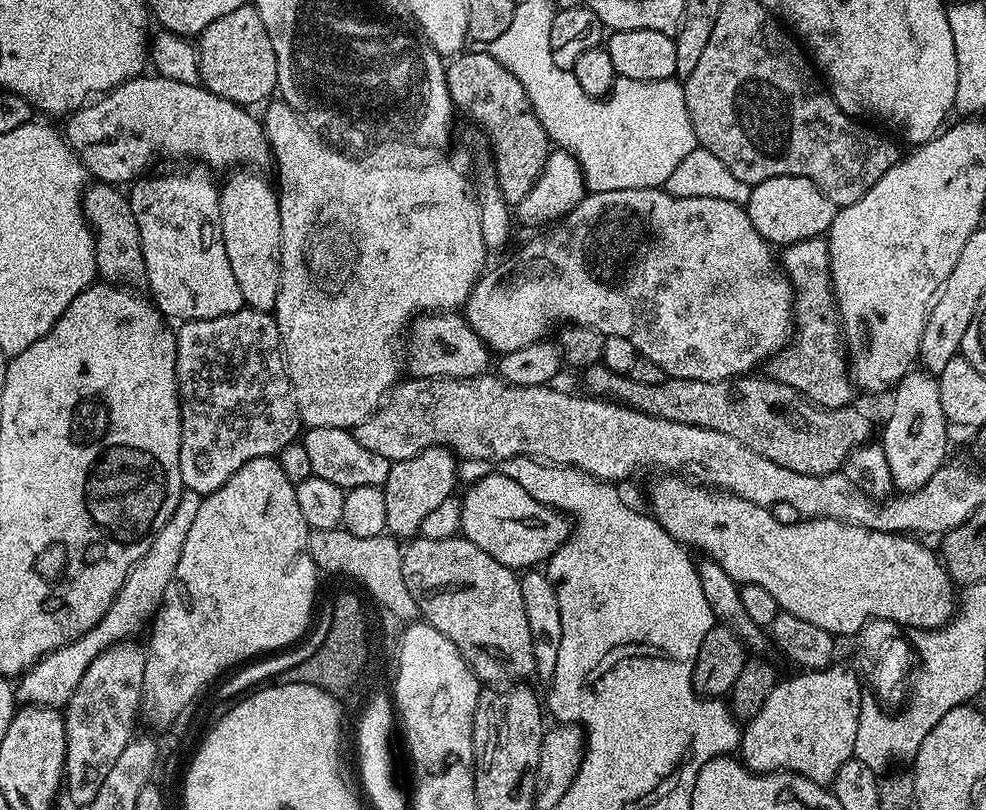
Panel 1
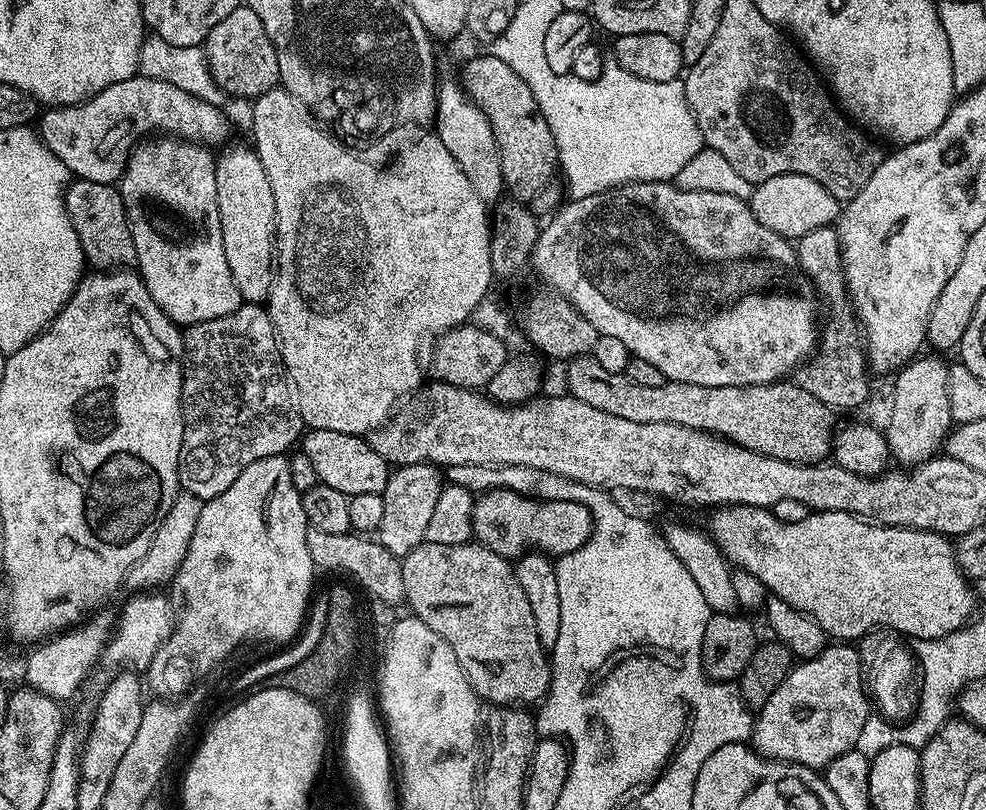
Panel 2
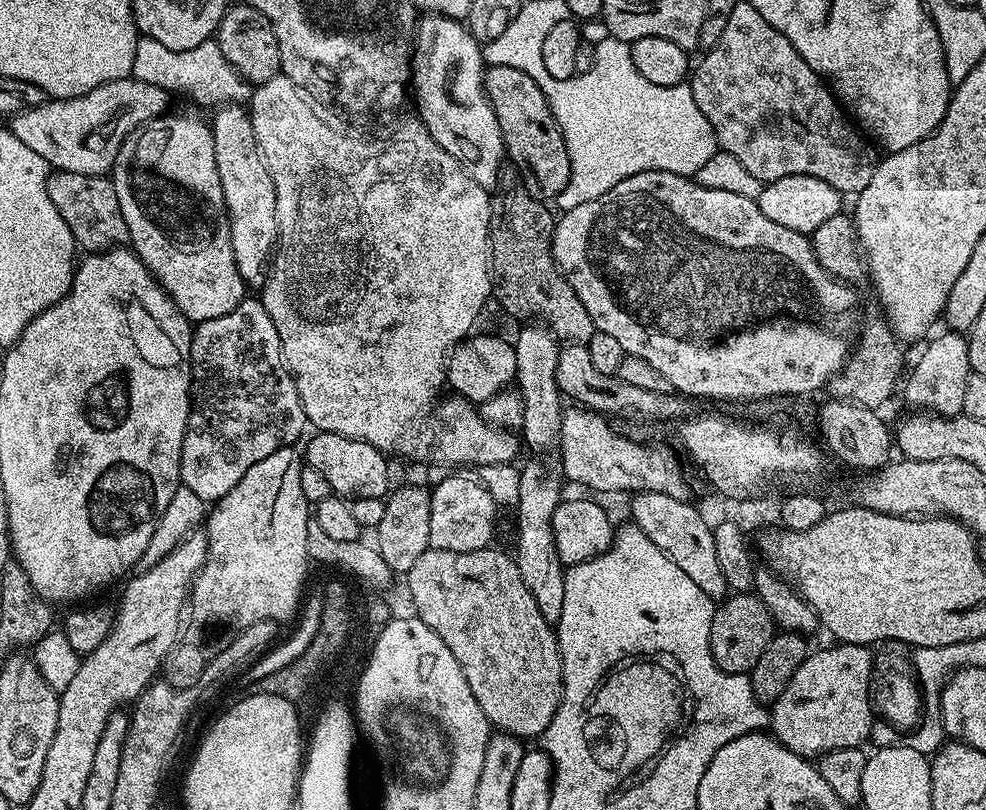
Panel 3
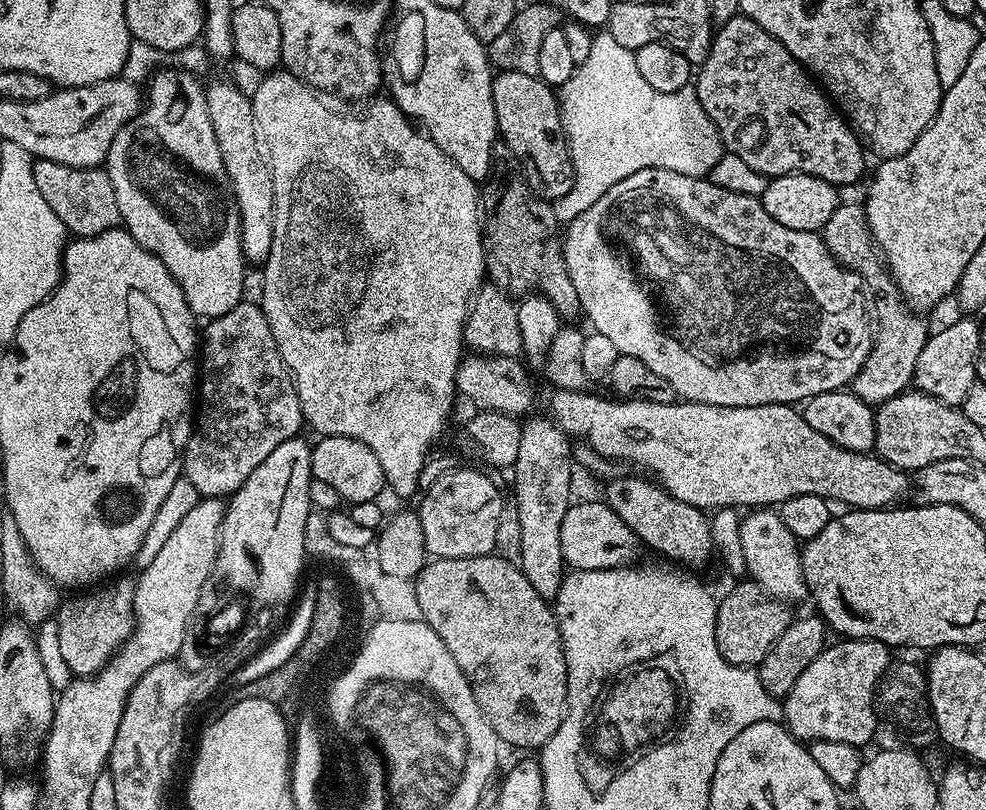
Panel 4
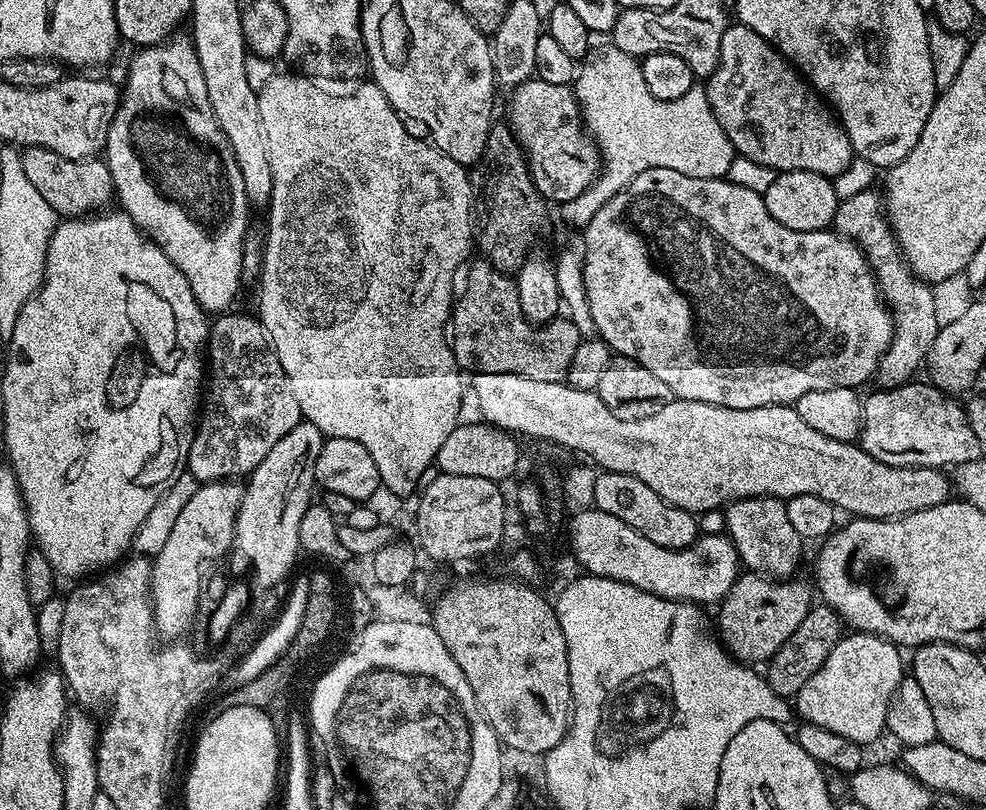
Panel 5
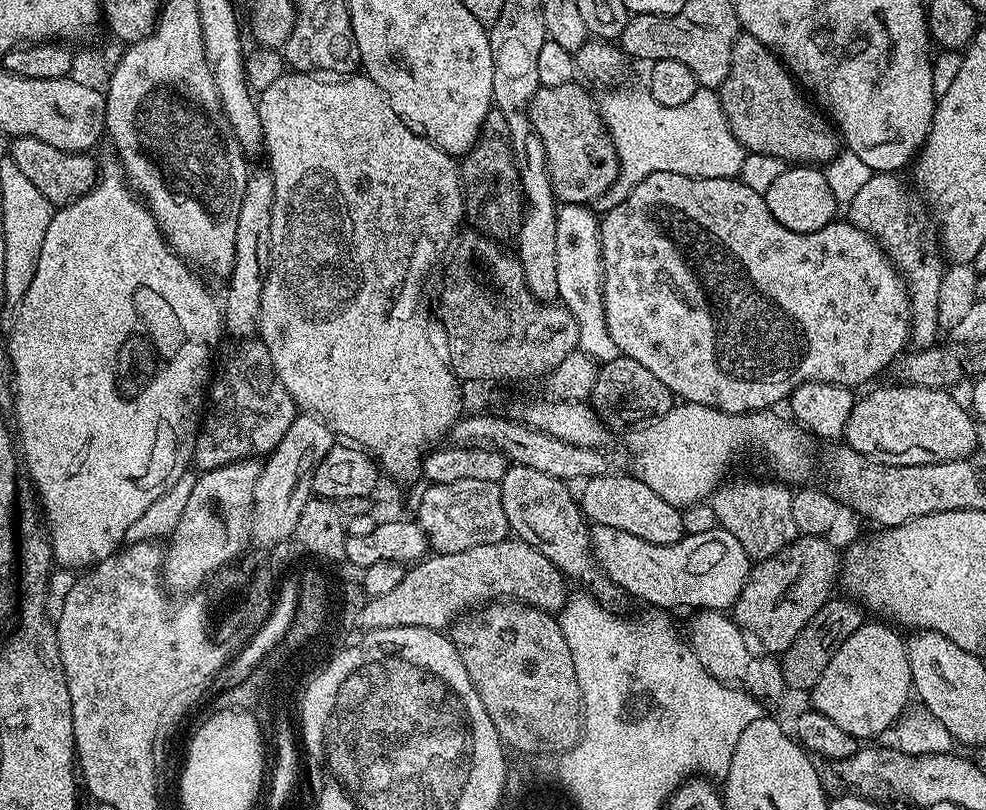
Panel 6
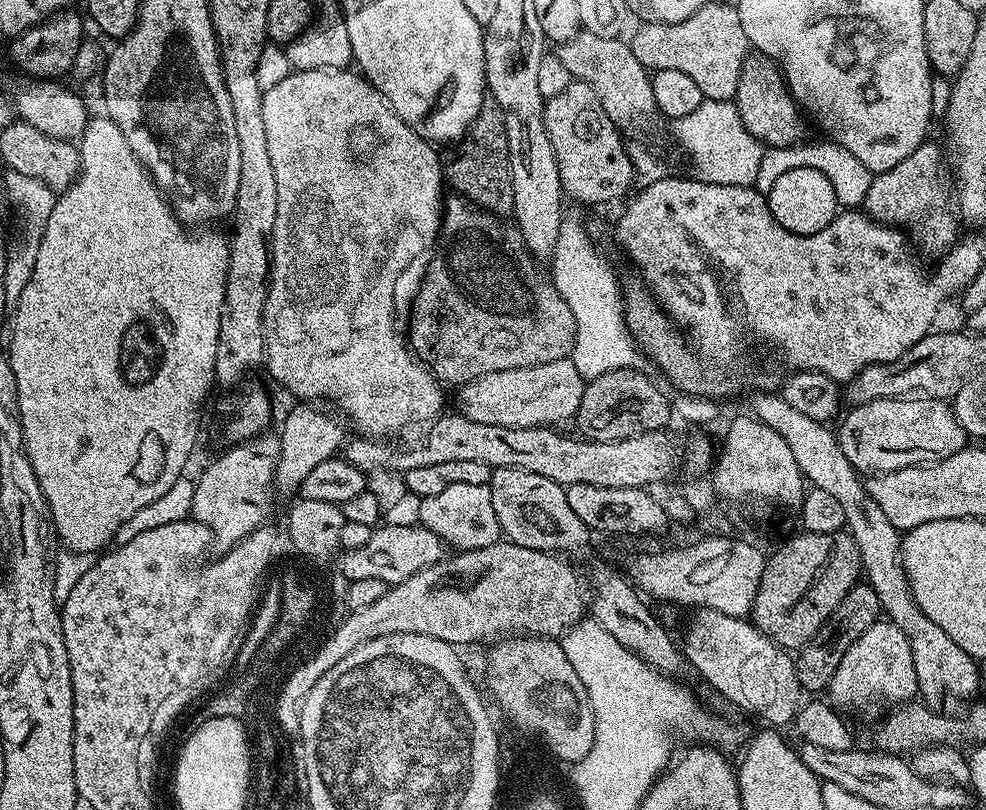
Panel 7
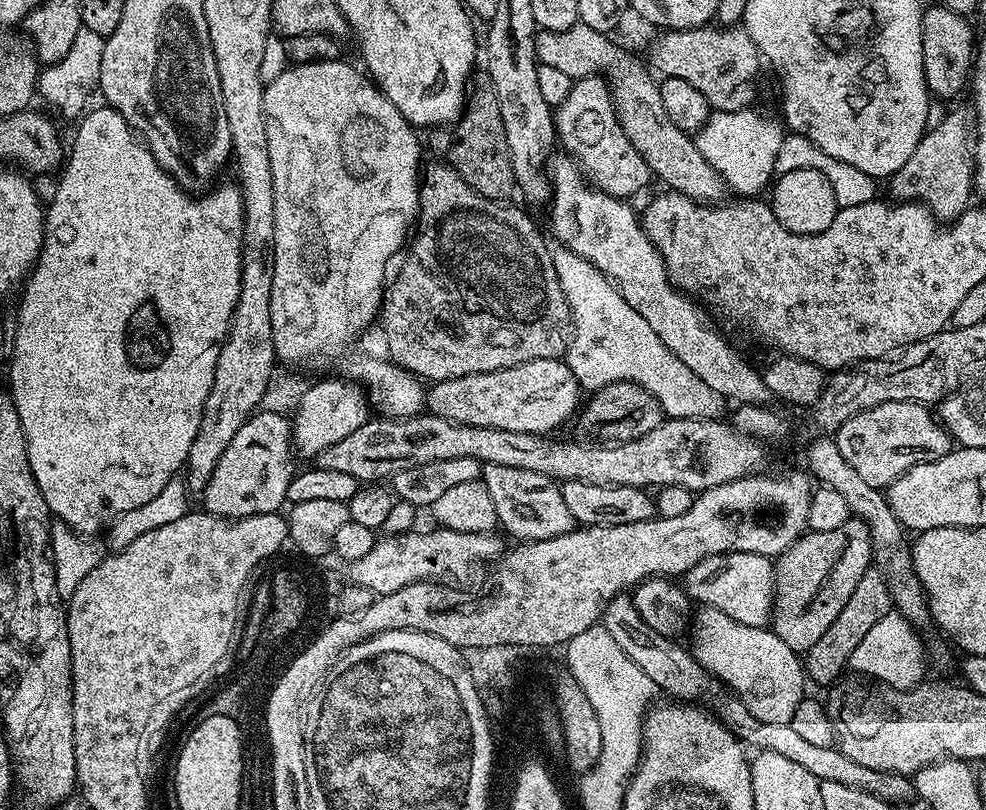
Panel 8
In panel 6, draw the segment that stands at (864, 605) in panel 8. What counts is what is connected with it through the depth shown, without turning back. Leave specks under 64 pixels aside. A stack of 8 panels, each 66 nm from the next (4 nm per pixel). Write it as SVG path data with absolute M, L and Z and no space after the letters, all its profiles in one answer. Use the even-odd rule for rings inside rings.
M848 598L836 599L826 601L822 610L818 610L818 614L814 614L814 618L804 627L802 634L798 634L798 638L794 638L792 645L779 657L785 685L791 691L793 688L796 692L807 693L814 687L818 678L822 678L822 670L826 670L830 658L834 658L838 646L842 646L842 642L846 642L846 638L850 638L850 634L866 622L865 609L859 603Z

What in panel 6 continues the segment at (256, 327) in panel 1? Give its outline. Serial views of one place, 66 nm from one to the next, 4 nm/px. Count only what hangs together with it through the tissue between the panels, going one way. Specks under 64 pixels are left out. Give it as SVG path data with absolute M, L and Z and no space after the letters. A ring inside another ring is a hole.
M248 338L237 344L236 353L224 364L224 373L210 384L210 399L196 434L194 464L200 470L267 457L282 442L282 434L298 414L286 386L272 369L264 341Z

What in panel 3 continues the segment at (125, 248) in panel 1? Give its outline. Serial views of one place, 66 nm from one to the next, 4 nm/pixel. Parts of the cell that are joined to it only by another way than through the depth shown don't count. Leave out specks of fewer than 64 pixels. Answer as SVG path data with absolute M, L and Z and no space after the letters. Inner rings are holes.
M56 170L49 175L48 193L50 202L54 202L58 214L62 214L62 222L70 226L70 234L85 253L103 252L128 244L126 218L122 218L122 206L118 206L118 194L114 194L114 186L108 176Z

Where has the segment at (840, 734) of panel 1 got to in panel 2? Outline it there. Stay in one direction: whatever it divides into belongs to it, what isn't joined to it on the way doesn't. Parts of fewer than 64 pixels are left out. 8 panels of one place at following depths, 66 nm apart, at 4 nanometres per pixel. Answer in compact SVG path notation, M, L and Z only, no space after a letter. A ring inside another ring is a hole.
M832 642L814 658L800 660L799 663L792 667L790 674L786 674L782 686L778 686L778 690L774 690L774 694L770 694L770 698L766 698L766 706L762 706L755 713L750 744L761 756L766 756L770 760L789 760L791 764L801 764L807 768L823 770L830 762L834 762L834 758L838 758L838 754L846 754L851 748L856 747L858 734L862 734L862 726L866 726L868 715L870 715L870 697L866 691L859 651L851 643Z

